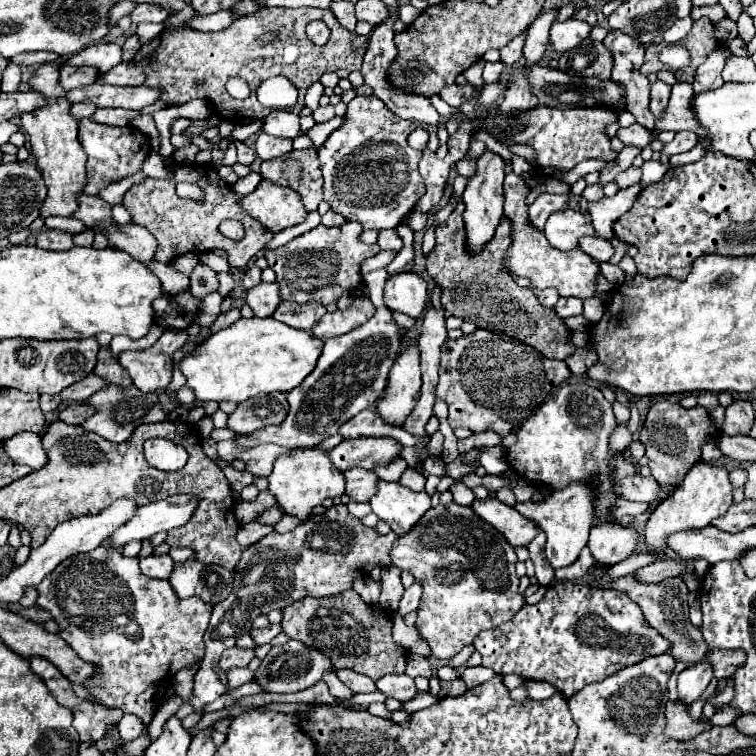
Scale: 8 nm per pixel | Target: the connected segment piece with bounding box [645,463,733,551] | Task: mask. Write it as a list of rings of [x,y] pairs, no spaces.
[[[697,463],[683,483],[675,487],[667,499],[663,499],[655,511],[651,513],[647,525],[645,525],[645,541],[649,549],[655,551],[665,551],[667,549],[667,533],[675,531],[687,531],[687,529],[697,529],[697,527],[707,527],[711,519],[721,517],[727,513],[729,505],[733,503],[733,487],[729,481],[729,471],[725,467],[715,467],[709,463]]]

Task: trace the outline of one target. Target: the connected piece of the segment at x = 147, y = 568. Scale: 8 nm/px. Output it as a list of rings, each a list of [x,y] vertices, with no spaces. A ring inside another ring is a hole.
[[[149,555],[139,559],[141,573],[155,579],[167,579],[173,569],[173,559],[169,555]]]

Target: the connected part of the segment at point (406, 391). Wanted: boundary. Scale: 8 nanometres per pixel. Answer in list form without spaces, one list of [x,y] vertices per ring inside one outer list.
[[[409,343],[401,357],[395,361],[383,399],[377,403],[377,413],[391,427],[403,427],[419,401],[421,391],[421,369],[419,349]]]

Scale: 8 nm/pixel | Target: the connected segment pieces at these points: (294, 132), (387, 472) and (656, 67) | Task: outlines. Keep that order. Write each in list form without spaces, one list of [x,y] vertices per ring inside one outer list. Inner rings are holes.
[[[271,111],[263,121],[263,131],[269,135],[295,139],[299,135],[299,117],[289,111]]]
[[[399,459],[399,461],[393,461],[391,465],[383,467],[383,469],[375,469],[375,473],[377,473],[383,481],[399,481],[405,469],[407,469],[407,463],[405,463],[403,459]]]
[[[661,43],[661,45],[651,45],[651,47],[647,47],[647,51],[645,51],[645,63],[641,65],[641,73],[643,75],[649,75],[649,73],[657,73],[657,71],[661,71],[661,69],[669,69],[667,65],[663,65],[661,61],[659,61],[659,51],[663,49],[663,45],[665,43]]]

